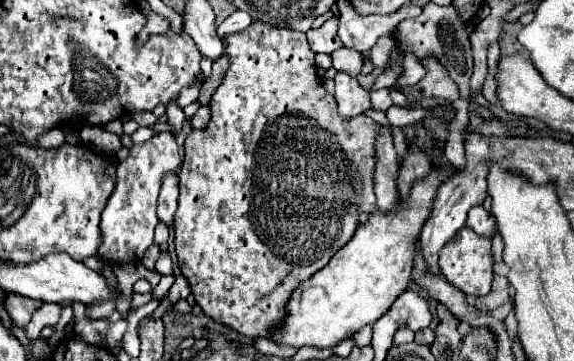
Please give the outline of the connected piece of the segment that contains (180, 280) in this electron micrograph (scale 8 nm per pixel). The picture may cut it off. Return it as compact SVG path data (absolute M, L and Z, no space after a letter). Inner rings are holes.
M180 275L180 277L176 277L176 281L174 281L174 285L170 287L170 291L168 291L168 295L166 295L166 297L162 299L162 303L160 303L160 307L158 307L156 311L154 311L154 315L158 315L158 317L162 317L168 305L172 305L172 303L176 303L178 299L186 299L188 295L190 295L190 285L188 285L188 281L186 281L186 277L184 277L184 275Z

